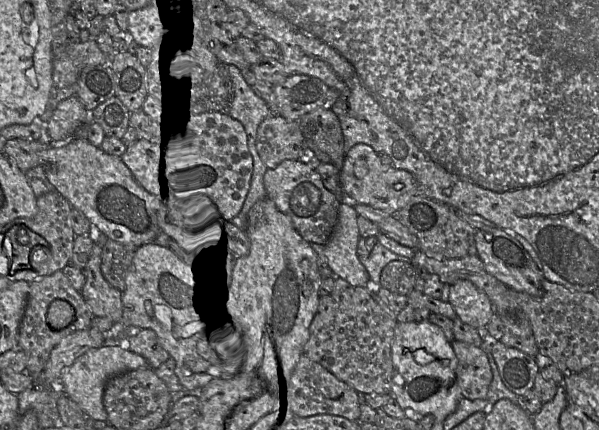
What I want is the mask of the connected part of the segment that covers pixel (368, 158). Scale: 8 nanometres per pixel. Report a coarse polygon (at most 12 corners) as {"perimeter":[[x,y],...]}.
{"perimeter":[[353,146],[341,198],[394,215],[418,194],[414,176]]}

